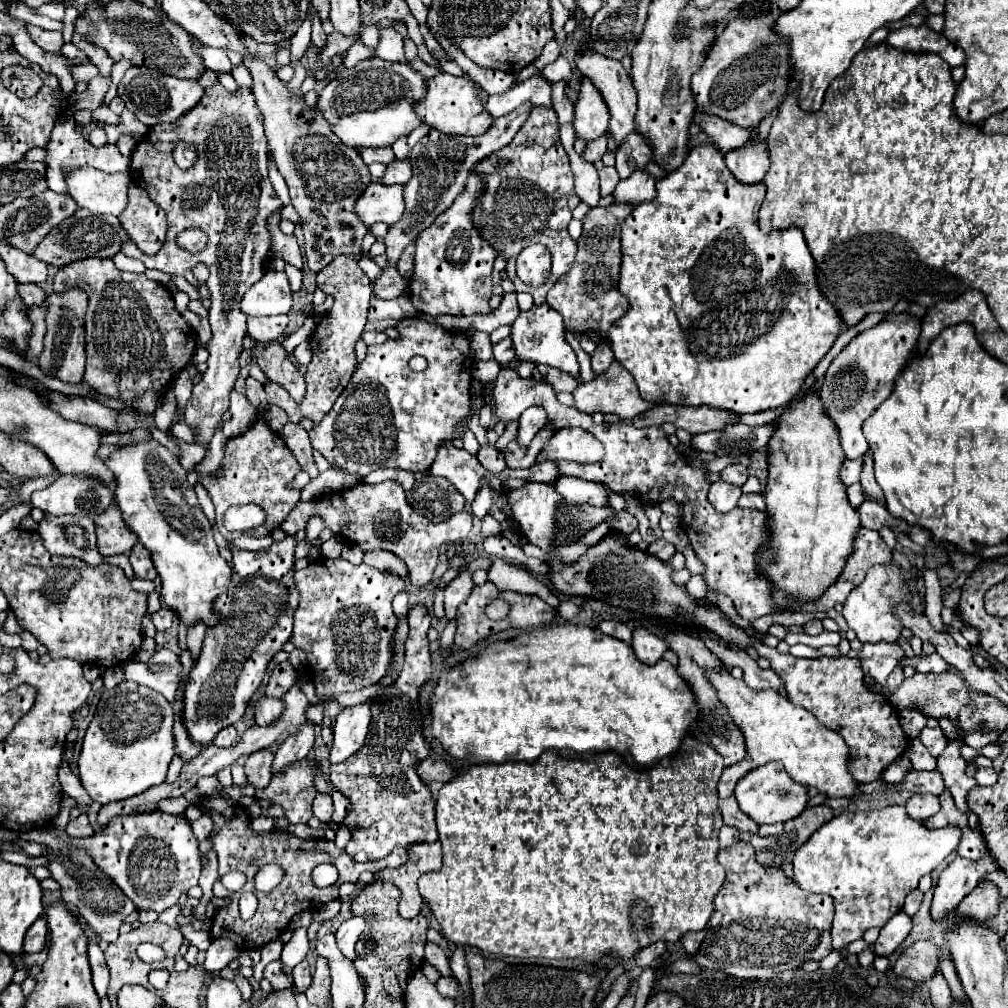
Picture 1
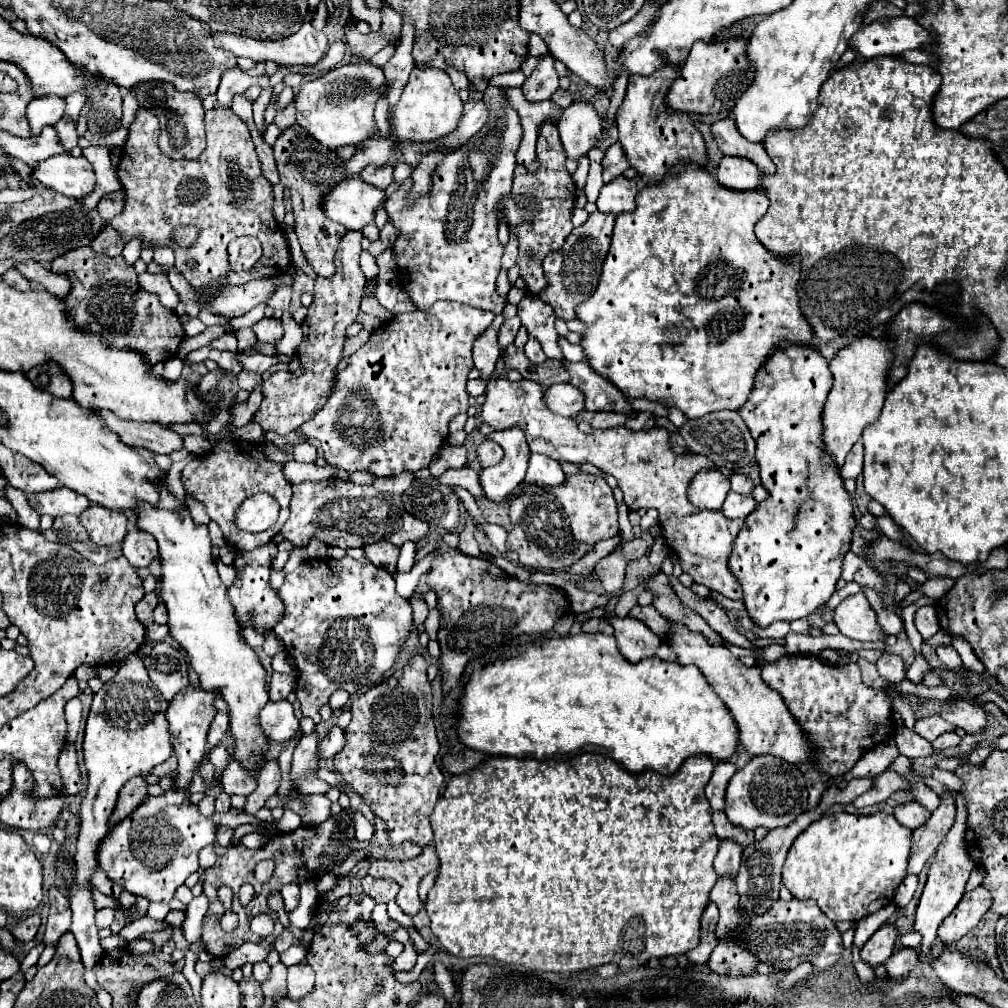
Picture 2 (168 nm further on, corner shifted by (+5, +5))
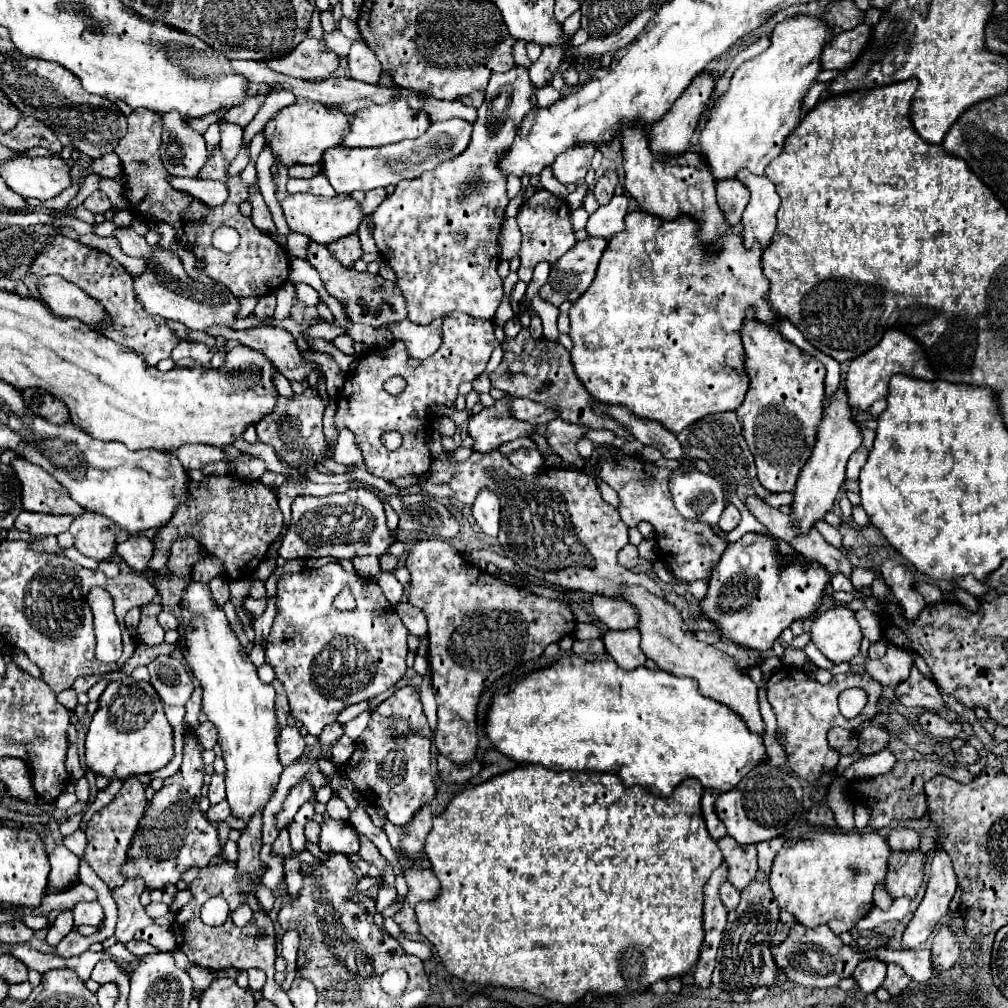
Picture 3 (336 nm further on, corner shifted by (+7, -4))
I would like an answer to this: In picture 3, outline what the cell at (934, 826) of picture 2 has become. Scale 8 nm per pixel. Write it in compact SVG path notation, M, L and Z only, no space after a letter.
M916 849L912 853L892 853L890 857L890 867L888 867L888 877L886 877L886 891L896 899L896 897L910 897L914 899L922 875L924 875L924 863L926 863L926 853Z

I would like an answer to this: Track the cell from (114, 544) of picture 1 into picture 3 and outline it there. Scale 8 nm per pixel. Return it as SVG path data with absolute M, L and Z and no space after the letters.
M86 511L80 517L76 517L70 525L70 533L76 539L74 547L82 555L92 557L96 561L112 557L112 553L116 549L118 525L98 513Z

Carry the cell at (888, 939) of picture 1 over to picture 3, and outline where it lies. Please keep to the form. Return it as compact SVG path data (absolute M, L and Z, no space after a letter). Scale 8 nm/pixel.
M866 959L866 961L860 961L858 967L854 969L852 973L854 981L858 983L858 987L864 991L864 993L874 993L884 977L886 977L886 965L878 959Z

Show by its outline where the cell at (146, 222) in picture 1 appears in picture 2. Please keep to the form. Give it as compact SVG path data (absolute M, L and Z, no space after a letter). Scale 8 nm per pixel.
M118 190L118 192L110 192L110 194L104 194L98 202L98 214L102 216L104 222L110 222L118 212L122 212L122 204L124 204L124 198L126 198L126 192L124 190Z

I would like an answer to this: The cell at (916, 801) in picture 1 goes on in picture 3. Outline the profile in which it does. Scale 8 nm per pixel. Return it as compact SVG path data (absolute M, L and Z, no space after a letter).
M894 827L888 835L888 843L894 851L912 851L918 849L920 835L910 827Z

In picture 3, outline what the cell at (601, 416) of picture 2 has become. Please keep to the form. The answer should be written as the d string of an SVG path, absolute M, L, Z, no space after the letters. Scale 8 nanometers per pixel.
M554 419L544 429L548 445L562 457L564 468L582 470L585 467L583 459L577 452L576 443L580 437L584 437L586 431L590 431L586 425L570 425L570 421L564 419Z

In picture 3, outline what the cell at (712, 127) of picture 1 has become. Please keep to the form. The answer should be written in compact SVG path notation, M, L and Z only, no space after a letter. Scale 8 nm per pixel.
M740 169L736 177L752 193L750 203L742 215L744 245L750 247L754 241L758 241L762 249L766 249L776 229L776 211L780 207L776 185L772 185L768 177L758 177L754 173L748 173L748 169Z

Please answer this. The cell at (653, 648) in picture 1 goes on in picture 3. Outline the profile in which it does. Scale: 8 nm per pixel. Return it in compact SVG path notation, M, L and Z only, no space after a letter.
M626 629L626 631L608 631L604 635L606 651L614 657L614 661L622 669L636 669L646 663L646 655L640 649L640 633L638 629Z

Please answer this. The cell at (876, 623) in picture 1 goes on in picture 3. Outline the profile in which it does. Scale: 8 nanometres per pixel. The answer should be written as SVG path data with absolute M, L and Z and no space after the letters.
M832 607L814 617L812 641L834 663L850 661L860 653L862 629L854 611L846 607Z

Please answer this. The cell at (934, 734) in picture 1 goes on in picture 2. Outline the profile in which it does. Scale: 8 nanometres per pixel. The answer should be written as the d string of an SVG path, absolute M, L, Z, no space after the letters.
M948 732L948 734L938 736L938 738L932 742L932 746L934 746L934 750L944 750L944 748L950 748L950 746L958 746L960 742L962 742L962 738L960 738L956 732Z

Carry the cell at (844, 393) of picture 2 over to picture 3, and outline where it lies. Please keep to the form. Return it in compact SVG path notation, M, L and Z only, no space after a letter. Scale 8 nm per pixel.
M844 385L830 397L830 403L824 407L822 421L818 425L816 433L816 445L812 449L810 459L800 471L796 489L794 489L794 503L792 503L792 521L800 531L808 531L816 519L822 519L824 513L828 513L834 505L836 493L840 485L844 483L844 471L846 471L846 461L848 457L860 447L862 437L860 437L862 423L854 419L852 409L848 409L848 393L844 393Z

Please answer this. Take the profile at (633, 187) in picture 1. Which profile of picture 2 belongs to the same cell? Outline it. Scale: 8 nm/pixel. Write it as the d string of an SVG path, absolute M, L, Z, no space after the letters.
M618 176L616 180L612 180L610 184L602 186L600 196L596 200L596 206L600 212L604 214L624 214L624 212L632 212L636 208L634 198L636 198L636 180L634 178L624 178Z

